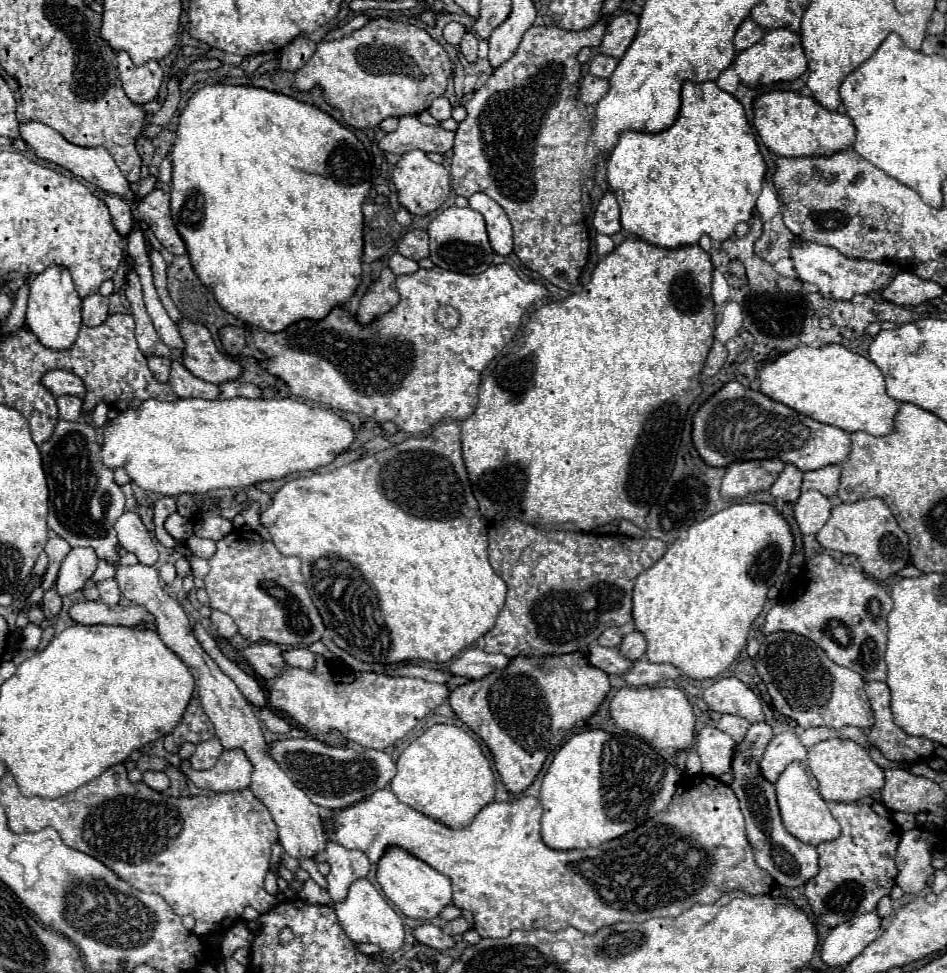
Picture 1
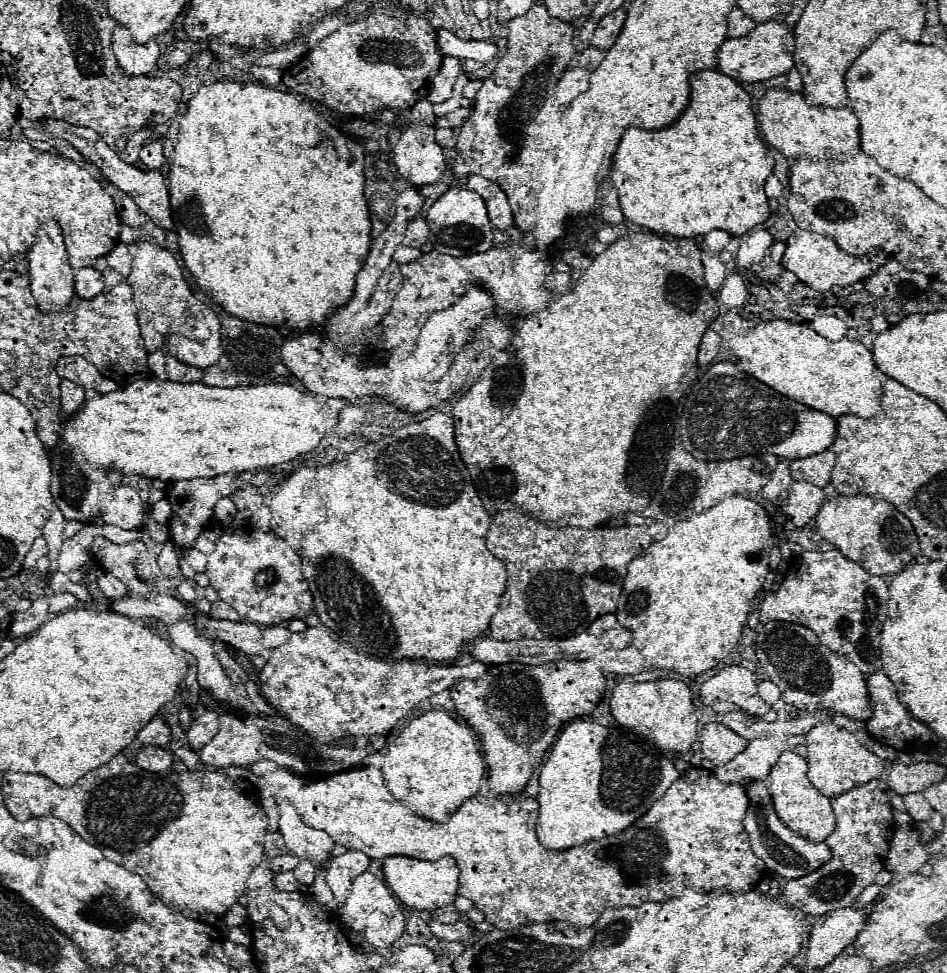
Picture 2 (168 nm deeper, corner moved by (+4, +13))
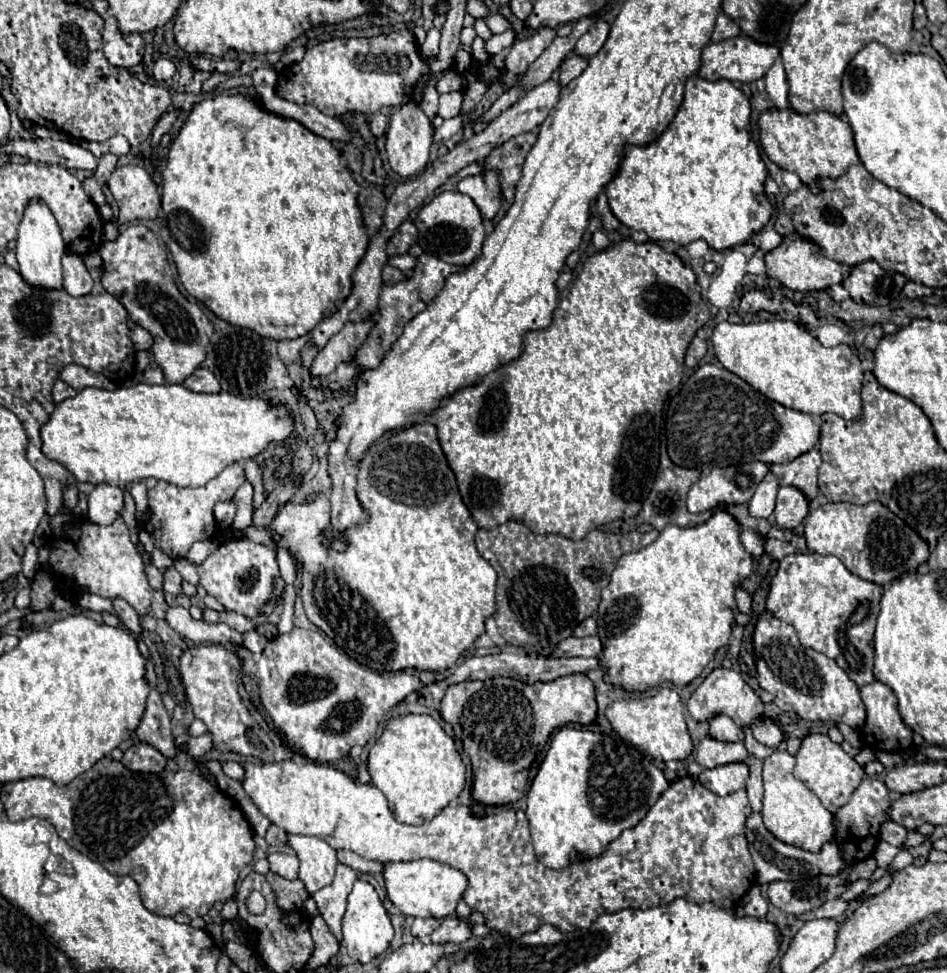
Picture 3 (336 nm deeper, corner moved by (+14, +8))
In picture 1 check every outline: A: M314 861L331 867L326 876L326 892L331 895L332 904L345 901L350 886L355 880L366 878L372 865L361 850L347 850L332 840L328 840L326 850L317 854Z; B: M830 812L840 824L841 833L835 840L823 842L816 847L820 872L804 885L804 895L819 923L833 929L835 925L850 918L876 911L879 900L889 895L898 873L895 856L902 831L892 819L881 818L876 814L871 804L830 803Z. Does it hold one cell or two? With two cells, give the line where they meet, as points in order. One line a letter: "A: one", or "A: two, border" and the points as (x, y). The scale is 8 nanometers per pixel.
A: one
B: one

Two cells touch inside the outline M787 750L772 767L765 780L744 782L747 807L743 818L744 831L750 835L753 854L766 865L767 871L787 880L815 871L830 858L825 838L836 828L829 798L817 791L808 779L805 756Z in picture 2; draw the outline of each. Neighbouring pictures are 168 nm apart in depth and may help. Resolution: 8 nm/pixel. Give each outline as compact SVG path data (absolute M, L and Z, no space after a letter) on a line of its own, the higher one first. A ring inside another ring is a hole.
M795 749L783 752L764 782L771 793L777 814L789 829L811 841L824 841L836 828L835 815L829 798L817 791L809 782L805 756L799 757L795 752L797 752Z
M764 780L744 782L747 807L743 818L744 831L750 835L750 845L753 854L766 865L767 871L773 869L773 875L779 875L787 880L797 879L811 871L815 871L827 863L830 858L829 847L824 841L811 841L799 833L789 829L777 814L773 798Z

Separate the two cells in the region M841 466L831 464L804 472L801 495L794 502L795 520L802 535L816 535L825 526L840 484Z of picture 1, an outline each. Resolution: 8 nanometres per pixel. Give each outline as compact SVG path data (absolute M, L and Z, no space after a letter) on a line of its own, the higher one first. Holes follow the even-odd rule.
M831 464L819 470L804 472L801 483L801 491L816 490L823 496L836 498L836 492L840 484L841 466Z
M816 490L802 491L794 502L795 520L802 535L816 535L825 526L833 507L832 498Z

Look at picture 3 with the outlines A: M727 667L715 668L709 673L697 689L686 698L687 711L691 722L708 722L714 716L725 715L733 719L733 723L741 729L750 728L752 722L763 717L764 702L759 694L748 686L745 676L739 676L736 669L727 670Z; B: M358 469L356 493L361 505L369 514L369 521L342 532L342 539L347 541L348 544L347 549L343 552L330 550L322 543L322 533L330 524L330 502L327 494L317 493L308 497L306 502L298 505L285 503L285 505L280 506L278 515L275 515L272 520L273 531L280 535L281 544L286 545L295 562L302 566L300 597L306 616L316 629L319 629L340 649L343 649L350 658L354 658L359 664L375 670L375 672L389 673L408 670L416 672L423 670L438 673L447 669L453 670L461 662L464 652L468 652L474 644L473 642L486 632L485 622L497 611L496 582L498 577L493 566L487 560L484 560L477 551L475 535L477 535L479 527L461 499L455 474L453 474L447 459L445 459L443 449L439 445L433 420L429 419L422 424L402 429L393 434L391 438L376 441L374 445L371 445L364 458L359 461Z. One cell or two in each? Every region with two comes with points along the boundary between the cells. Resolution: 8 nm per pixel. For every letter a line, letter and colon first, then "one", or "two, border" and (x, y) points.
A: one
B: one

